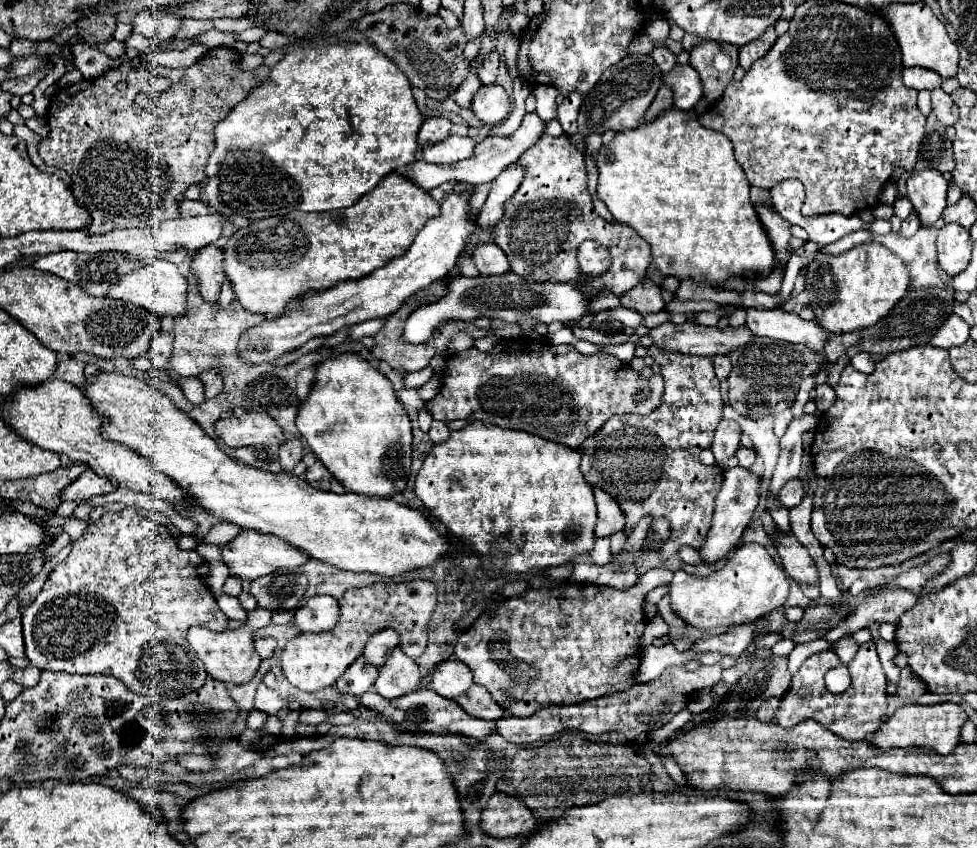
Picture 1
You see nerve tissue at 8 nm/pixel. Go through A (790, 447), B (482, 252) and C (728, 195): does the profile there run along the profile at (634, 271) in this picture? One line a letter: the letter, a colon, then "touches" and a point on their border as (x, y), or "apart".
A: apart
B: touches (504, 253)
C: touches (640, 236)

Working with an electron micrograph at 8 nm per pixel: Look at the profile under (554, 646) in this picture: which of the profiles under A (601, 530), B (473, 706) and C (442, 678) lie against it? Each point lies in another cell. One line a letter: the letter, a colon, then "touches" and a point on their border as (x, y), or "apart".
A: apart
B: touches (492, 697)
C: touches (465, 665)

